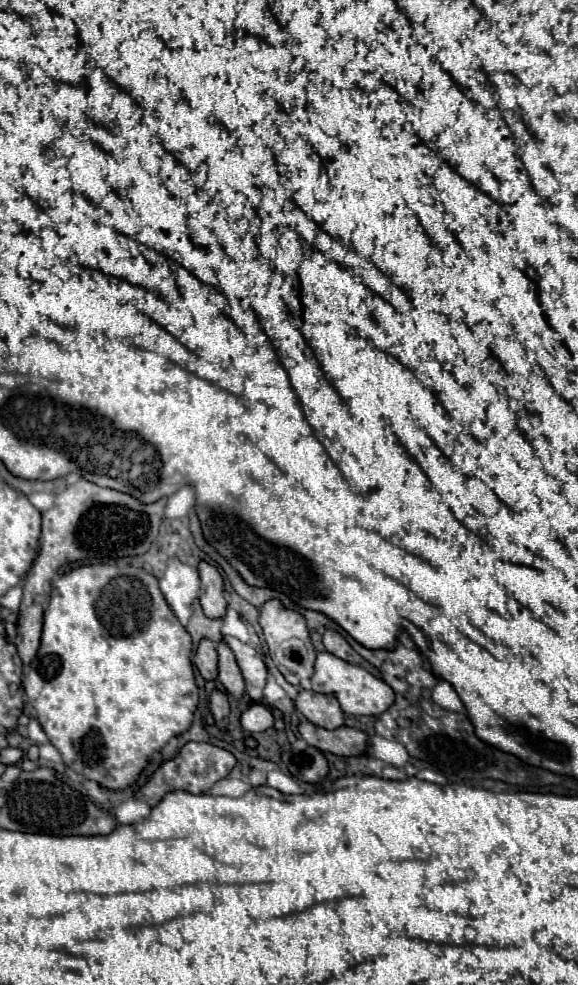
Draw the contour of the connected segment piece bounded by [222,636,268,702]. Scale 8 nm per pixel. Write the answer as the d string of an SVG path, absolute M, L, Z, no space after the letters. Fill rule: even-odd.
M222 636L222 642L228 644L230 650L234 652L238 668L246 682L246 692L250 694L252 700L258 702L262 698L262 690L268 678L268 670L262 656L258 656L258 652L250 644L244 644L234 636Z

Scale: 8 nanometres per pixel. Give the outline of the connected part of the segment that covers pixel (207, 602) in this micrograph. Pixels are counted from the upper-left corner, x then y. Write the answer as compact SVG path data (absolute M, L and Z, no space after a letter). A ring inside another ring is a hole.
M206 562L198 566L202 580L202 596L200 606L208 618L224 618L226 616L226 600L224 600L224 582L218 570Z

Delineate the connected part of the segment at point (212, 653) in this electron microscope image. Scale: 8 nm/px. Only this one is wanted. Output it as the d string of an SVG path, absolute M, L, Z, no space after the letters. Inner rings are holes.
M202 640L198 646L198 652L194 656L194 664L200 670L204 680L216 680L218 676L218 652L216 644L210 640Z

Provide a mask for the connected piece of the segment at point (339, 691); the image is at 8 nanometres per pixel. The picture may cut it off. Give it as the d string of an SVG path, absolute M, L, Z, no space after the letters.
M318 652L316 654L316 662L314 662L314 674L310 678L312 682L312 690L320 692L320 694L336 694L340 708L344 714L352 714L352 716L378 716L382 712L386 712L390 708L390 704L394 702L394 692L392 688L384 682L374 678L368 670L364 670L362 666L356 664L348 664L328 652Z

